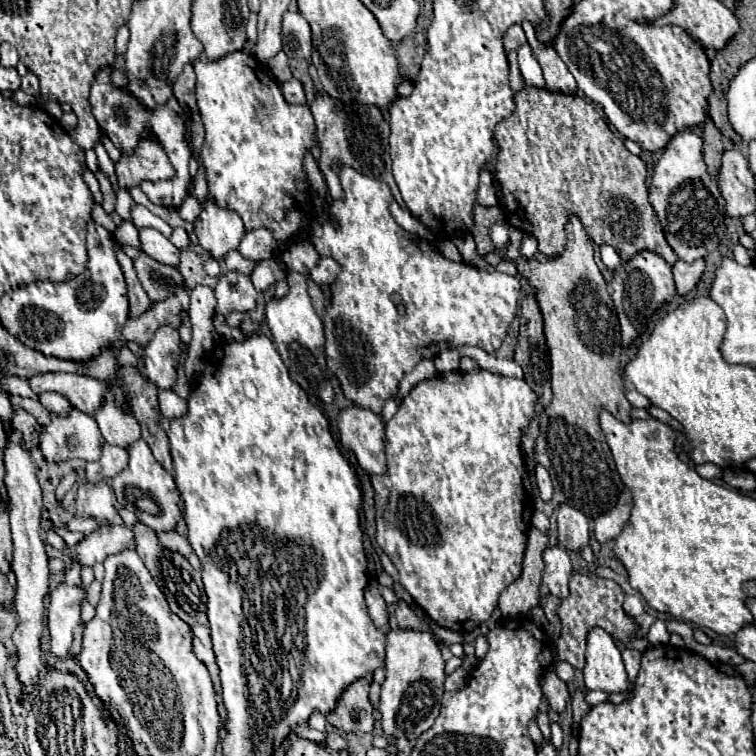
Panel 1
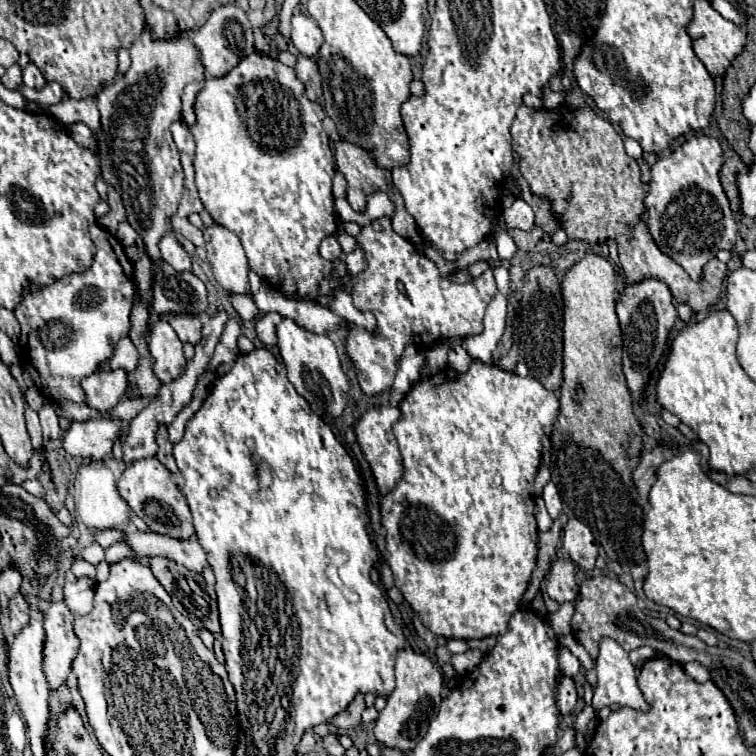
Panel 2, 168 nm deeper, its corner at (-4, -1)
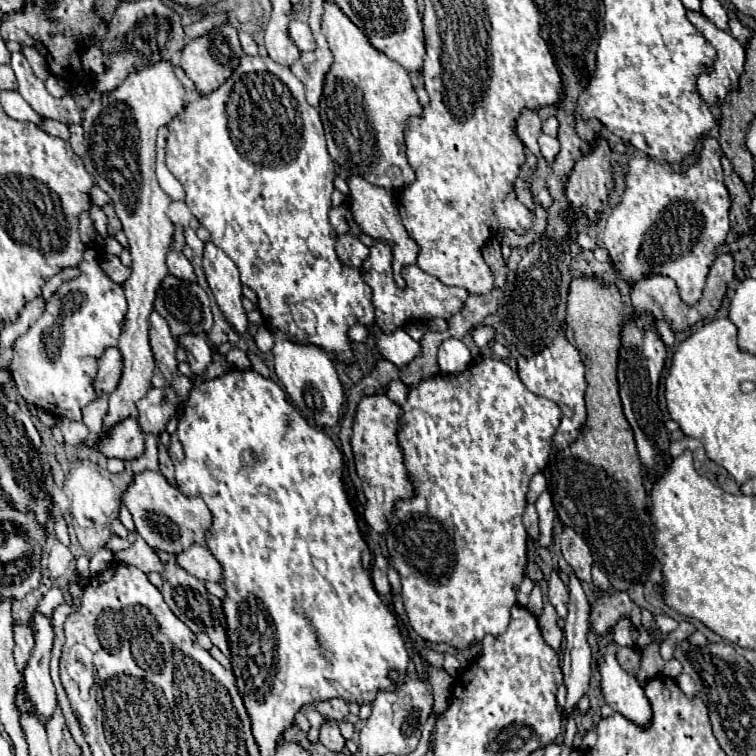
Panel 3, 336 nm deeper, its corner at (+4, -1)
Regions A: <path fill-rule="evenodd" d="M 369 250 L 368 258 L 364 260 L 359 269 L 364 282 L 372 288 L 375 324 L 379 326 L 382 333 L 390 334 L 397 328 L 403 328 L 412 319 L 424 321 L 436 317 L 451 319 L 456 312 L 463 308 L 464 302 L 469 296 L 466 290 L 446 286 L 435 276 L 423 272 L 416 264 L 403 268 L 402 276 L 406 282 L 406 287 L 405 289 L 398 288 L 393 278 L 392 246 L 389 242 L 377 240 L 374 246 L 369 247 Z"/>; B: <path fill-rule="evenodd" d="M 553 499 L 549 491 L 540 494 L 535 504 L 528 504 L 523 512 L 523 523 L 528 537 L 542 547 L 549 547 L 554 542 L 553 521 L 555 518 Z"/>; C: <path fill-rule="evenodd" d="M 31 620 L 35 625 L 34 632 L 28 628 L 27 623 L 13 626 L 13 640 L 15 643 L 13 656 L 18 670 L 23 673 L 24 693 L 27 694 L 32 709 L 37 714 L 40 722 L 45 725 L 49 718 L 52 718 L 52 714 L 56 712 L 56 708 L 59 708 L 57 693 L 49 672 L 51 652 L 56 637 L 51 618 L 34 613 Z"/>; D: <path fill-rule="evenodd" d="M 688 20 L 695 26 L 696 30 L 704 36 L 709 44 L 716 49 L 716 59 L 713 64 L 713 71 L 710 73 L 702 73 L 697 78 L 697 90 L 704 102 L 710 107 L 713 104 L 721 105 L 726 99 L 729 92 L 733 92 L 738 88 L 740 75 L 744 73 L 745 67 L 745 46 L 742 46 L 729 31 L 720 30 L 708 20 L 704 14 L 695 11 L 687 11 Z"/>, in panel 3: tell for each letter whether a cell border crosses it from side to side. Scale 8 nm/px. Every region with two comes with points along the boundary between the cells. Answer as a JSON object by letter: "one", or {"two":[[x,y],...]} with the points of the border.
{"A":"one","B":{"two":[[535,504],[539,529],[537,540]]},"C":{"two":[[34,632],[32,634],[34,644],[23,672]]},"D":"one"}

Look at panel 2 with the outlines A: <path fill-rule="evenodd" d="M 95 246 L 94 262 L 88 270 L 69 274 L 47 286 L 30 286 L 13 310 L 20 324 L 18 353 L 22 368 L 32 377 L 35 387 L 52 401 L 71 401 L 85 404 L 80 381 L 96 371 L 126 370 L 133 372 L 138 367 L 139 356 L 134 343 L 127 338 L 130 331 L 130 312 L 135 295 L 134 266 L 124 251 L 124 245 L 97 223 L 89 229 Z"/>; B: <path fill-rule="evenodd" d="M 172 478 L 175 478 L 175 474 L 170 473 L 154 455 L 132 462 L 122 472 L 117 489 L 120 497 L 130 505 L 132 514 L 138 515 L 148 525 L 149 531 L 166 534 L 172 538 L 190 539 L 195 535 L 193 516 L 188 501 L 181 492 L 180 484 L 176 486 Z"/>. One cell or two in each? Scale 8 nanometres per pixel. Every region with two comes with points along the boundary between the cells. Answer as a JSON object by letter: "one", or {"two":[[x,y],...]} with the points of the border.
{"A":{"two":[[126,337],[115,346],[114,353],[98,367],[99,370]]},"B":"one"}

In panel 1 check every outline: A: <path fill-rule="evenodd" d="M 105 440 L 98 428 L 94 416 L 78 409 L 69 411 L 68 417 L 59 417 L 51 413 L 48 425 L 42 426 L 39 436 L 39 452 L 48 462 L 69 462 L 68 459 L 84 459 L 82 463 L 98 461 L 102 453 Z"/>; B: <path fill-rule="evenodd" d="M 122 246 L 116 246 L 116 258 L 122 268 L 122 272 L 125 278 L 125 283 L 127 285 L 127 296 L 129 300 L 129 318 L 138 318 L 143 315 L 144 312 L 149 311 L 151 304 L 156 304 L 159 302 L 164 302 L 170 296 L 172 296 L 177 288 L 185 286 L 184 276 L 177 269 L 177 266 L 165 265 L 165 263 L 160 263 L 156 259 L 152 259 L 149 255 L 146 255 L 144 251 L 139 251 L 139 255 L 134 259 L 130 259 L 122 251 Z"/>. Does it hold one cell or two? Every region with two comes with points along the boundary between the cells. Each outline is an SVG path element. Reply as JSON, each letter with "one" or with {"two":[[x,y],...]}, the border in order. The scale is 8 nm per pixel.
{"A":"one","B":{"two":[[133,260],[136,276],[151,303]]}}

